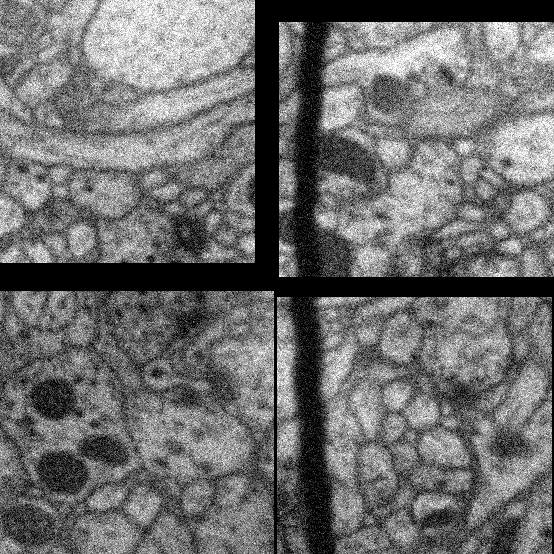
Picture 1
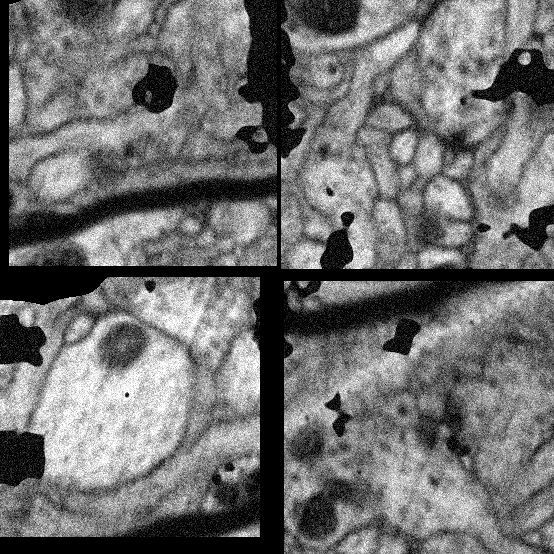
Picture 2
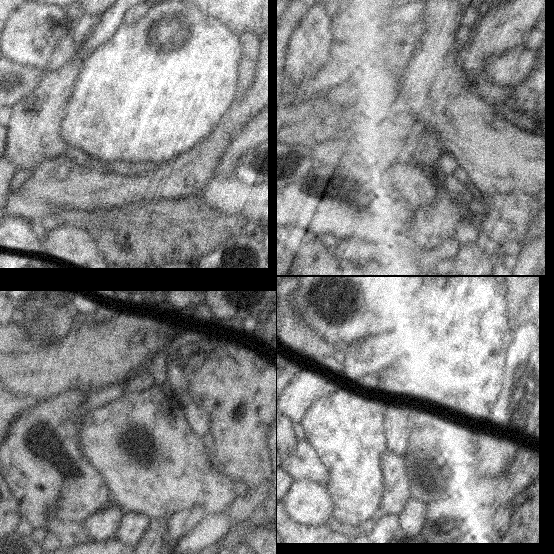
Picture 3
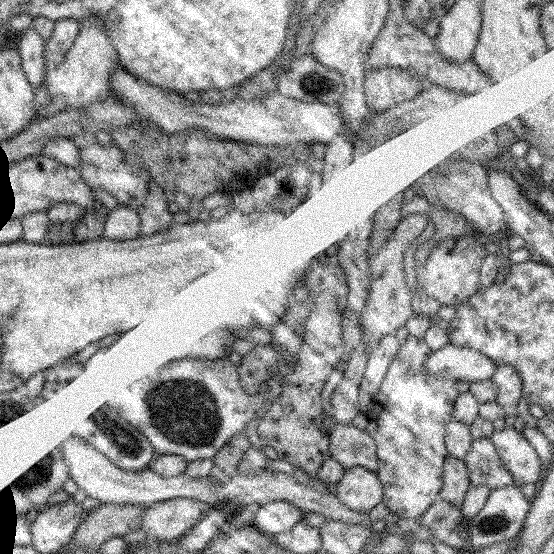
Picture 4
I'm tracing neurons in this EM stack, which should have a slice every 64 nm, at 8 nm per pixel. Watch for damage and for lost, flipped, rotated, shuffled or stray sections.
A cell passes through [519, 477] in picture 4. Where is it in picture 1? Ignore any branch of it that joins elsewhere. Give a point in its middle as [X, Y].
[439, 446]

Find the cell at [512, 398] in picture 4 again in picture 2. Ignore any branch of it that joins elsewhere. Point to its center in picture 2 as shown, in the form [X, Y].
[429, 159]

